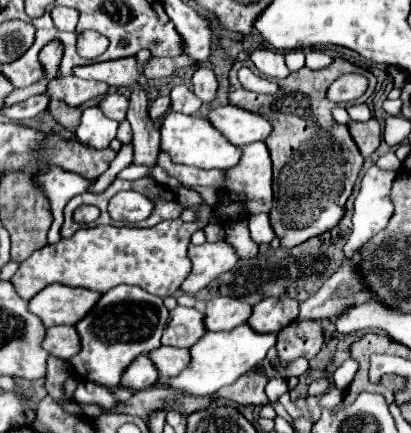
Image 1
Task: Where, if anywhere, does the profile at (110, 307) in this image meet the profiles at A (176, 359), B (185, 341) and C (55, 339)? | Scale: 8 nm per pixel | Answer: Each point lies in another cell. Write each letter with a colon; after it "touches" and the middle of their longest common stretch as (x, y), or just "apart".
A: touches (153, 349)
B: touches (163, 328)
C: touches (80, 342)

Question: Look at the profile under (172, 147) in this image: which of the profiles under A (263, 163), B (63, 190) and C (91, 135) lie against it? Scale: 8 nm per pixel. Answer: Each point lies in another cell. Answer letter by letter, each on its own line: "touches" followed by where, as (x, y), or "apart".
A: touches (239, 160)
B: apart
C: apart

